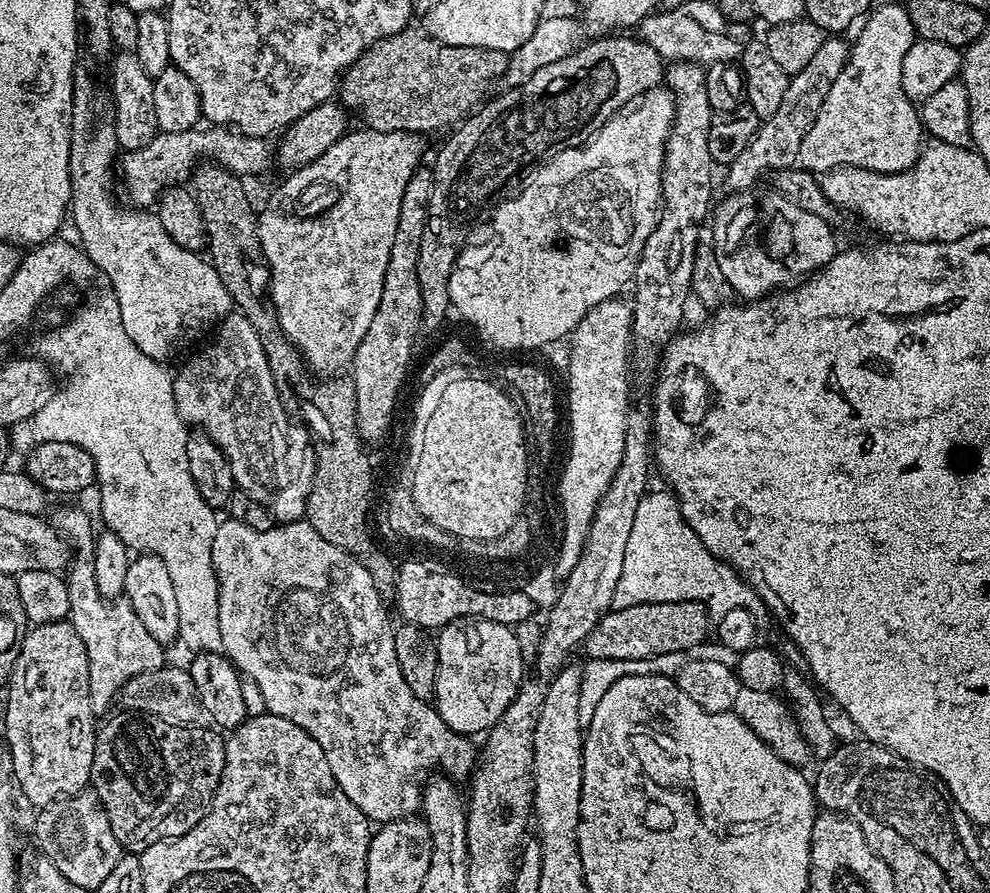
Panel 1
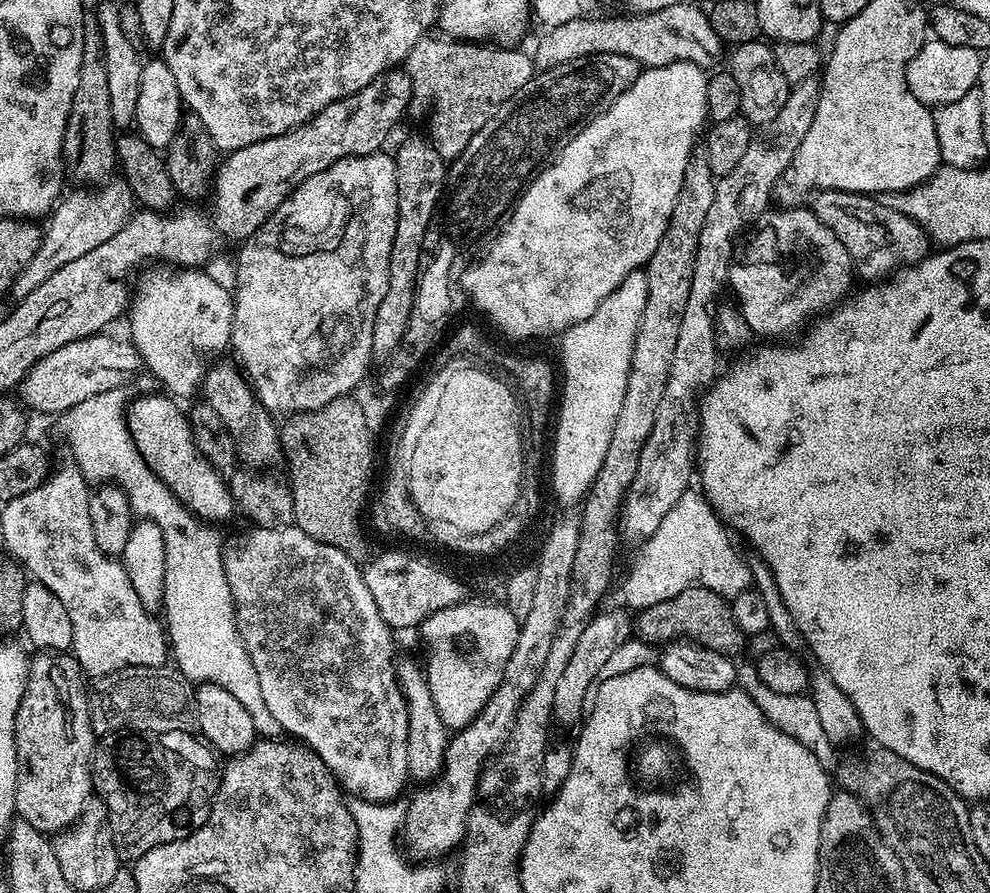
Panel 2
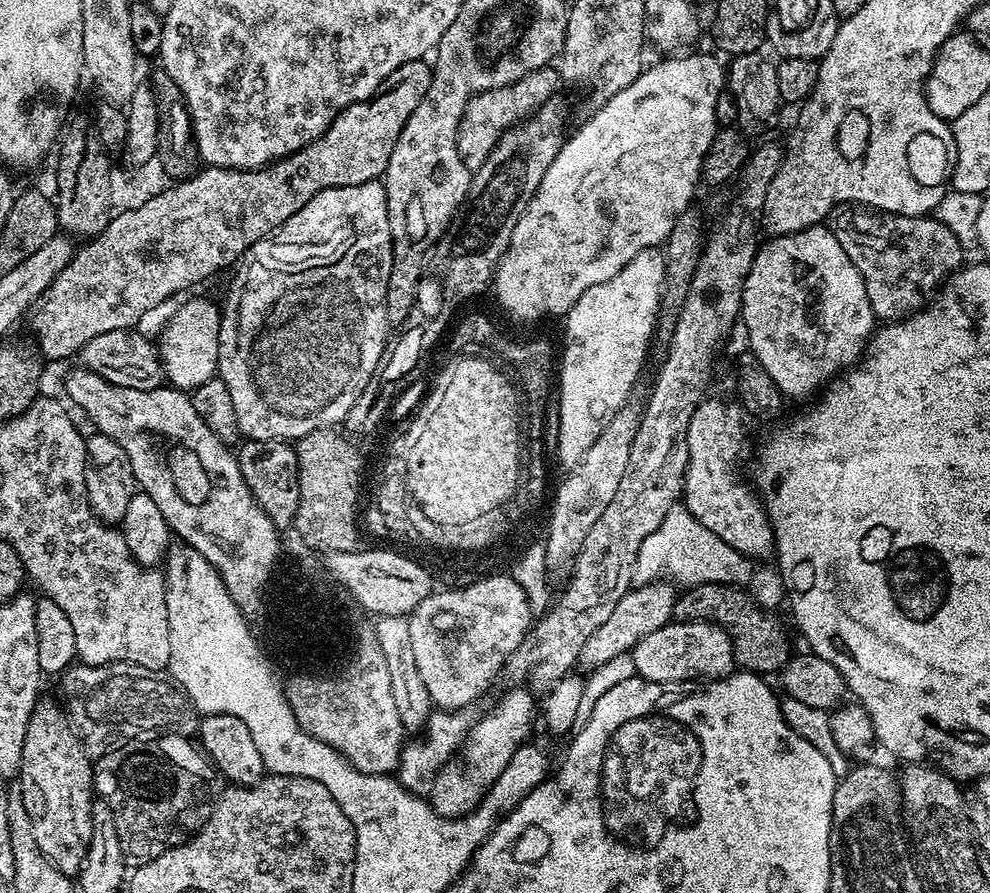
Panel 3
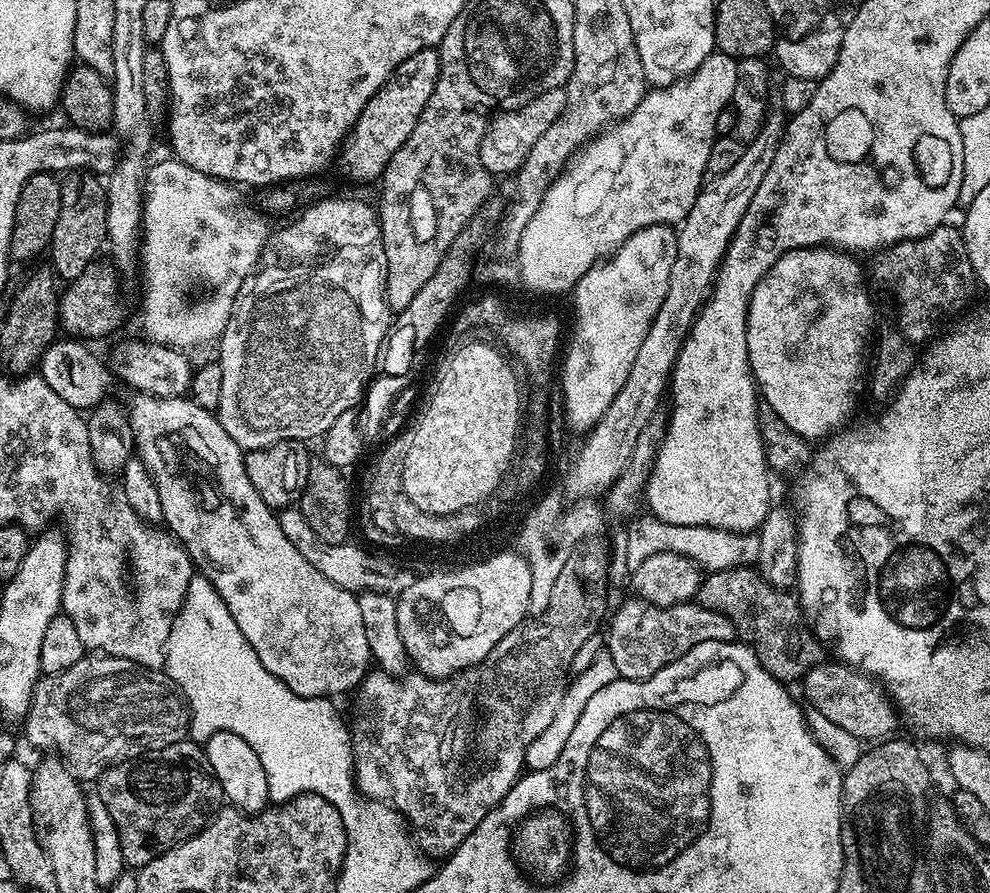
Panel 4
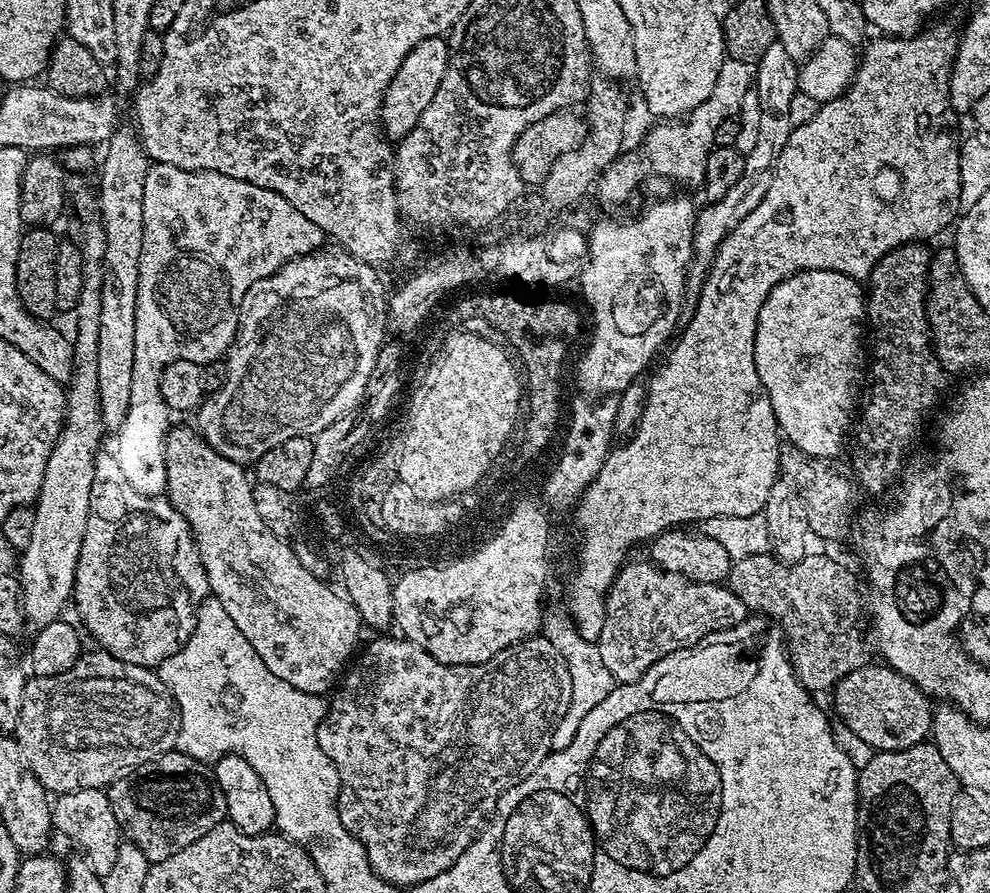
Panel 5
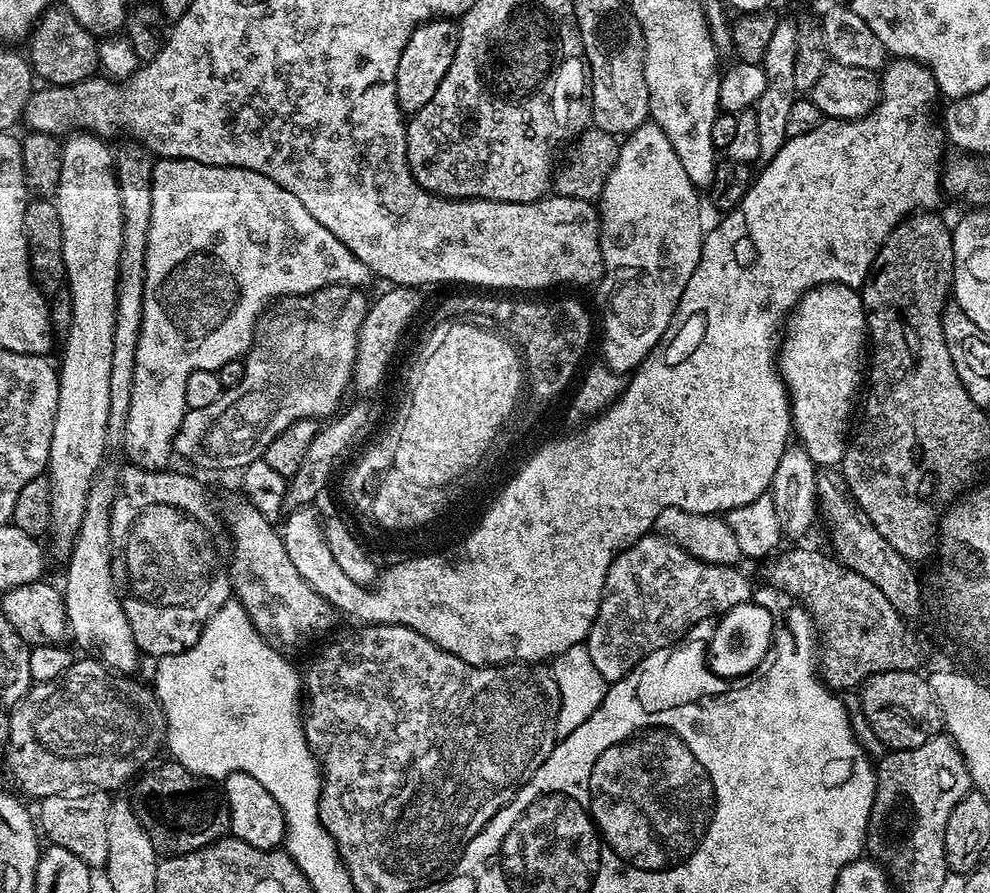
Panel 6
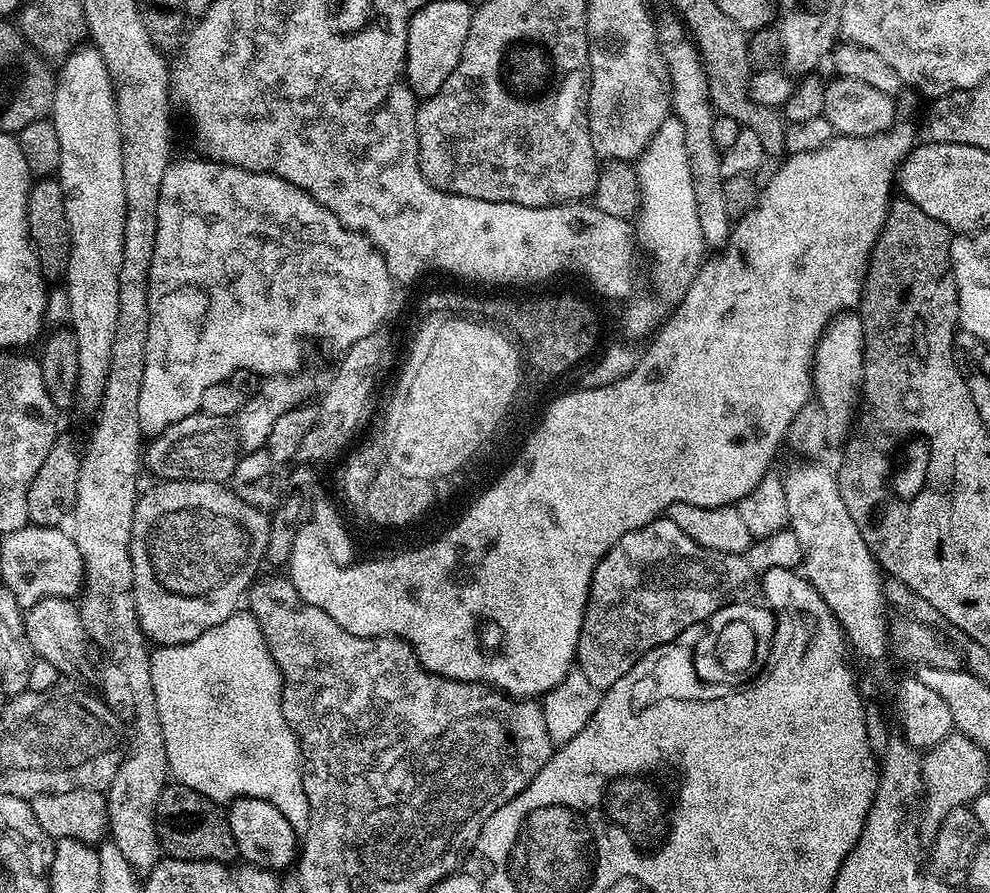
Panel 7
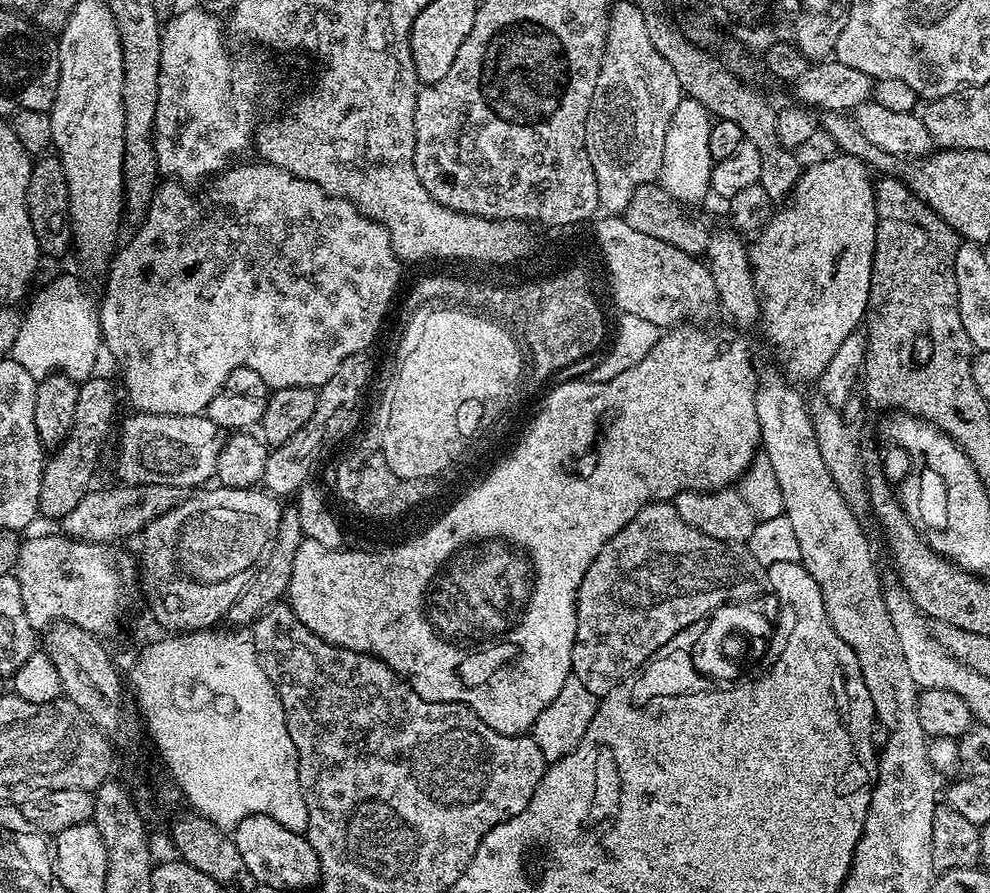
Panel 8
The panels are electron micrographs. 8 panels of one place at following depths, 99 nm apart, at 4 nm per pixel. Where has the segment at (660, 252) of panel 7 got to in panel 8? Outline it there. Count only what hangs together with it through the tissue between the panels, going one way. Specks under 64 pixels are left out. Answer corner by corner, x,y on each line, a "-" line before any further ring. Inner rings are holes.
681,98
674,118
670,118
670,130
666,130
666,150
662,154
662,170
659,183
685,206
692,206
695,200
707,201
712,183
713,160
710,156
709,137
713,117
698,101

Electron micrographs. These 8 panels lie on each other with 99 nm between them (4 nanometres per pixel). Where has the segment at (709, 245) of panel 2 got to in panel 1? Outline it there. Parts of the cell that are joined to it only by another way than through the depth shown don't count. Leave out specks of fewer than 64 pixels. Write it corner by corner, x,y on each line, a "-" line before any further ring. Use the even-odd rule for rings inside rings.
825,38
822,46
818,46
814,59
803,70
798,70
796,76
789,79
786,86
786,94
782,98
782,103
778,105
777,112
769,120
761,123
760,129
756,131
754,138
750,142
750,146
746,150
742,150
742,154
738,154
738,158
734,158
732,164
727,165
726,172
728,172
728,177
725,178
724,184
728,187
727,191
729,193
755,189
757,187
755,184
767,172
769,174
781,172
782,169
793,167
799,161
802,142
806,138
810,126
814,126
814,122
818,118
818,110
822,110
822,102
826,98
826,94
830,94
830,86
834,86
838,74
844,68
844,63
848,61
849,45
847,43
843,44
840,40
843,39

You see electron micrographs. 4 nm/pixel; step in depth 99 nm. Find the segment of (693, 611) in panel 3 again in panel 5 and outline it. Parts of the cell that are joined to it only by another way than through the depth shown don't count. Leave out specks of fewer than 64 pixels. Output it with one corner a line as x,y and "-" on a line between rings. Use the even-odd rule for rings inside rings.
768,552
762,554
750,554
750,558
742,558
733,563
730,574
728,575
726,586
738,596
748,607
749,613
756,614
761,612
764,616
769,616
772,620
777,620
780,623
779,631
782,633
782,639
788,649
788,661
792,663
792,669
797,678
802,682
802,686
807,692
819,694
819,692
827,693
829,690
835,688
838,681
850,674
854,670
858,670
865,664
866,656
864,656
864,636
860,633
860,611
866,608
866,604
860,601
860,584
856,581
856,576
848,568
843,568
836,560
831,560
828,556
815,556
809,554
800,559
796,564
784,564
782,561
776,559
775,556

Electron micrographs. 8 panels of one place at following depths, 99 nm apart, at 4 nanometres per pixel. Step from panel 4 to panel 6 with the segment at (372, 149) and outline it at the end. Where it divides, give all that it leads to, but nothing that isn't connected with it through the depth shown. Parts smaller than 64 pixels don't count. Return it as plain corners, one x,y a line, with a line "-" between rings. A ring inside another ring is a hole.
448,18
425,20
412,31
402,50
402,58
398,58
396,71
396,101
405,114
422,110
422,106
426,106
426,102
434,98
434,90
438,90
442,78
446,78
450,70
450,62
454,62
459,33
459,27

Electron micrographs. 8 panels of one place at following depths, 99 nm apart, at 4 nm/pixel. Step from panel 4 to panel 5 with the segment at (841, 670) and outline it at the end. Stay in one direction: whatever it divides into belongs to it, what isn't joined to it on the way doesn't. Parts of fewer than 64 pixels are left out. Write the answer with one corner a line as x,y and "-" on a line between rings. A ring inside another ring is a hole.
865,662
858,670
846,674
838,681
835,688
831,689
830,697
832,696
832,704
836,707
837,714
840,715
839,723
849,727
876,752
906,750
915,744
925,743
932,730
932,713
934,711
929,697
925,696
923,690
914,682
910,682
910,678
898,674
898,670
889,668
883,662
875,663

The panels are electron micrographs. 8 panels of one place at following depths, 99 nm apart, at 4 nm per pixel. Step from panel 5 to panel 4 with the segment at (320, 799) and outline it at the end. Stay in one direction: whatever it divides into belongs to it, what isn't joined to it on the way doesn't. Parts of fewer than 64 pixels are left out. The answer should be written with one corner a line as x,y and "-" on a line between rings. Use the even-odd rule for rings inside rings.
193,575
186,598
174,618
166,649
166,671
188,700
188,736
203,742
216,732
229,732
250,742
254,754
262,761
262,770
266,770
269,801
287,802
304,792
318,794
342,814
342,822
352,831
352,836
360,836
361,829
372,828
368,820
380,820
376,812
368,812
368,808
354,802
358,796
354,779
354,744
351,739
348,741
348,728
336,713
332,705
335,703
328,698
302,698
274,678
274,674
258,662
258,654
254,654
250,642
242,638
242,630
238,630
238,622
230,618
226,602
222,602
205,576

